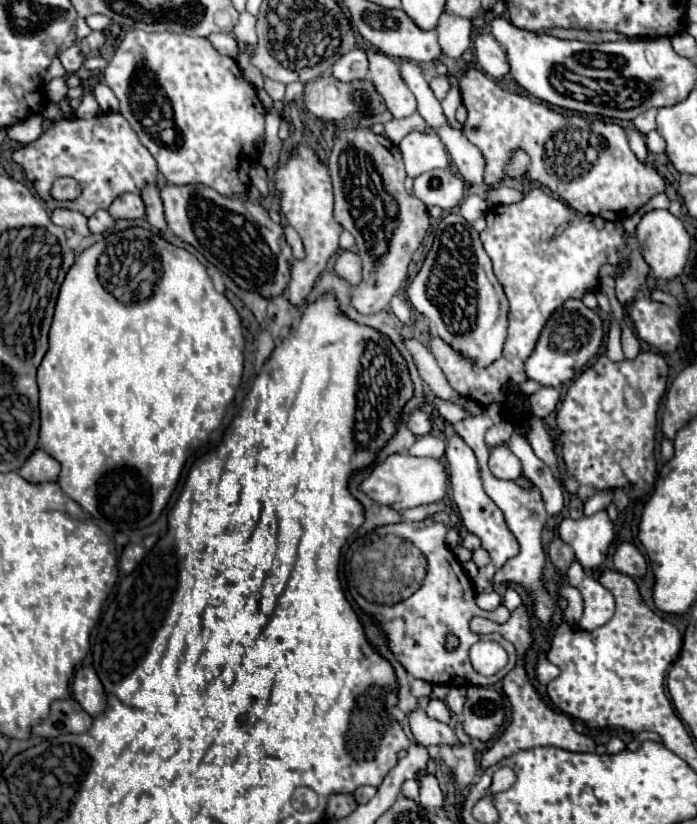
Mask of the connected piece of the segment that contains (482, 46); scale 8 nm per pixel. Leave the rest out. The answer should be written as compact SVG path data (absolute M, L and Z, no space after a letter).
M481 32L475 36L475 56L477 56L477 62L481 64L481 68L501 80L503 76L509 74L509 62L507 62L507 54L503 50L503 46L489 34L489 32Z

